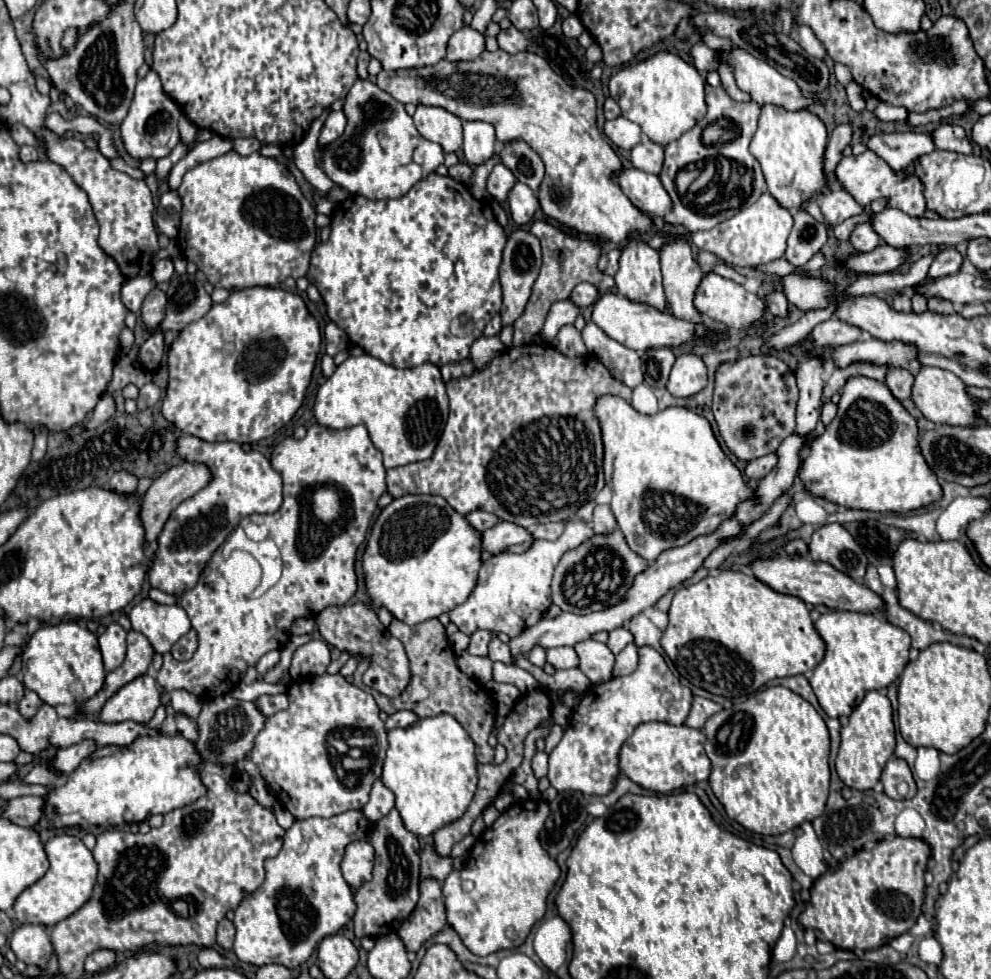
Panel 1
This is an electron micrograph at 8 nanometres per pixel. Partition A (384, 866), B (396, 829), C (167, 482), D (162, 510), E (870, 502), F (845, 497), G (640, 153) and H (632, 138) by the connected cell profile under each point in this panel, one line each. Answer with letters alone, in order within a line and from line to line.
A B
C D
E F
G
H

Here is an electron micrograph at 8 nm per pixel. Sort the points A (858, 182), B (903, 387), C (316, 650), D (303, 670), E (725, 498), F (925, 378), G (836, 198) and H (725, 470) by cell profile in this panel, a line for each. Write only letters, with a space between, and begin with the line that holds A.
A
B
C D
E H
F
G

